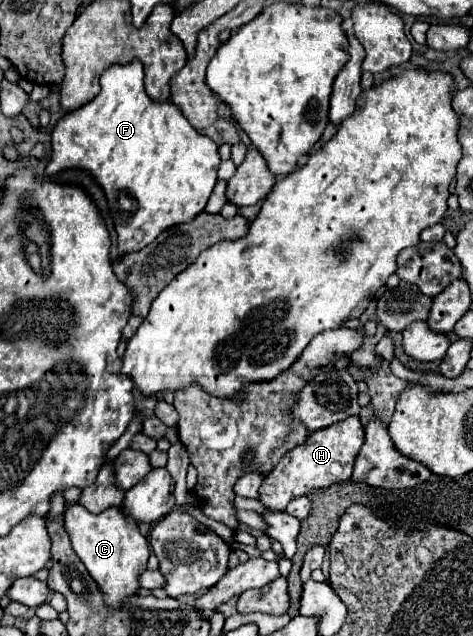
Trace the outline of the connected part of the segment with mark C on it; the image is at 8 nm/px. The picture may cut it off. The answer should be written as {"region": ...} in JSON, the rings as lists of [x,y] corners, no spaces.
{"region":[[[72,503],[64,511],[64,527],[70,535],[72,549],[78,553],[92,579],[104,591],[106,605],[118,607],[128,595],[136,593],[138,575],[146,569],[150,549],[146,537],[138,529],[138,523],[130,523],[130,519],[122,515],[122,505],[102,511],[102,515],[90,515],[86,507]]]}

